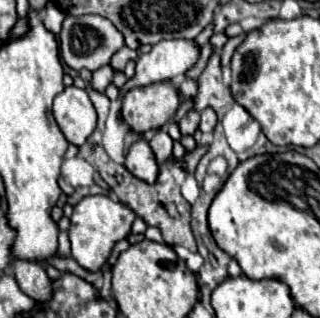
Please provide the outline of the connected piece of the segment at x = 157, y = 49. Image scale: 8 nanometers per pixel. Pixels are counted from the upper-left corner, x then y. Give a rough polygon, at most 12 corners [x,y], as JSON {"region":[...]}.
{"region":[[165,39],[137,59],[131,87],[167,81],[195,67],[193,39]]}

